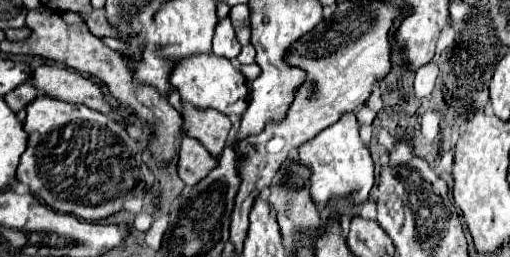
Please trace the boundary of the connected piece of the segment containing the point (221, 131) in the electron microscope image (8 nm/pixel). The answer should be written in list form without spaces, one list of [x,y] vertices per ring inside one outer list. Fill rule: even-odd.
[[[184,104],[184,130],[188,136],[196,138],[212,158],[218,158],[228,142],[228,132],[232,128],[230,120],[218,110],[198,110],[190,104]]]

